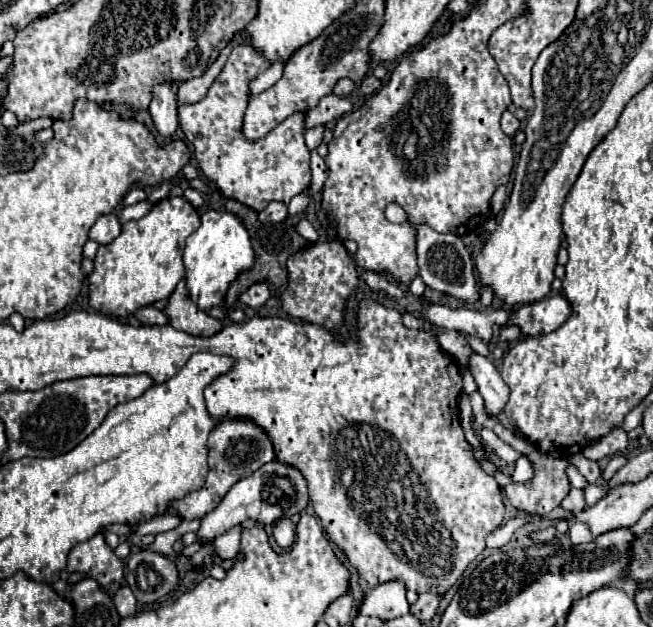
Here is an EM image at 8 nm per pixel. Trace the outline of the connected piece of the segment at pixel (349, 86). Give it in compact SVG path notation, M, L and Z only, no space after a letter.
M339 79L333 87L333 93L339 95L339 97L347 97L353 89L355 89L355 83L351 79Z

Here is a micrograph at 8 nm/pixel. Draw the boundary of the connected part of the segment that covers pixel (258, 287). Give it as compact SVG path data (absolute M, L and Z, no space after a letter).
M265 281L253 283L245 293L239 295L239 301L245 303L245 305L249 305L249 307L253 307L253 309L261 307L267 299L269 299L269 287L267 287Z

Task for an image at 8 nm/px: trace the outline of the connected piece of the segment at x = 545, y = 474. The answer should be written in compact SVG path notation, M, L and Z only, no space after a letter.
M561 459L561 467L533 467L533 479L529 483L511 483L507 487L503 487L507 499L519 509L519 511L525 511L525 513L539 513L539 515L545 515L549 513L551 509L559 507L561 501L567 497L571 485L569 485L569 477L567 477L567 467L569 467L569 461L567 459Z

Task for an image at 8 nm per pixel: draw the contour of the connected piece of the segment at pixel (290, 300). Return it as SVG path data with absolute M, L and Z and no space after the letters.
M323 241L323 243L311 243L309 247L297 251L289 261L289 285L283 291L283 309L297 319L323 325L327 329L333 329L337 335L345 335L343 327L343 303L349 299L359 283L359 275L355 271L355 263L349 257L347 249L341 241Z

